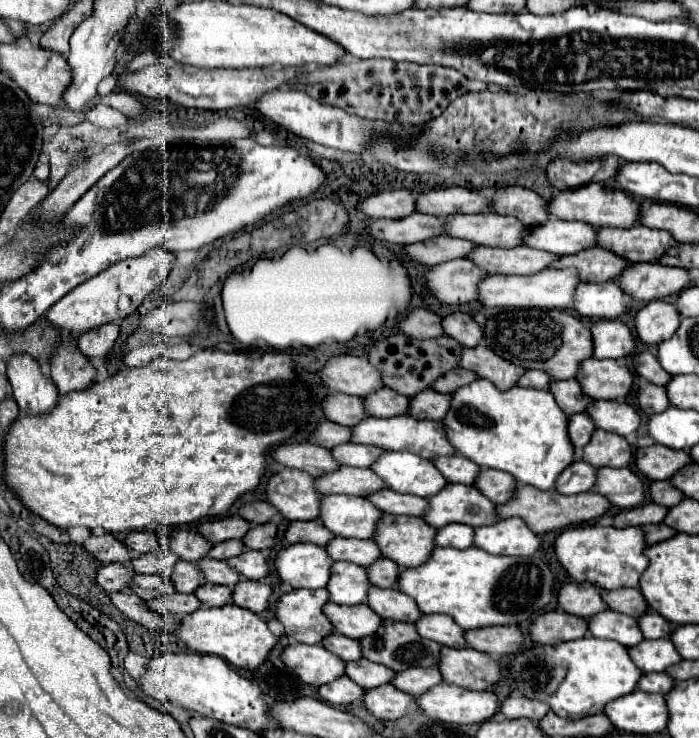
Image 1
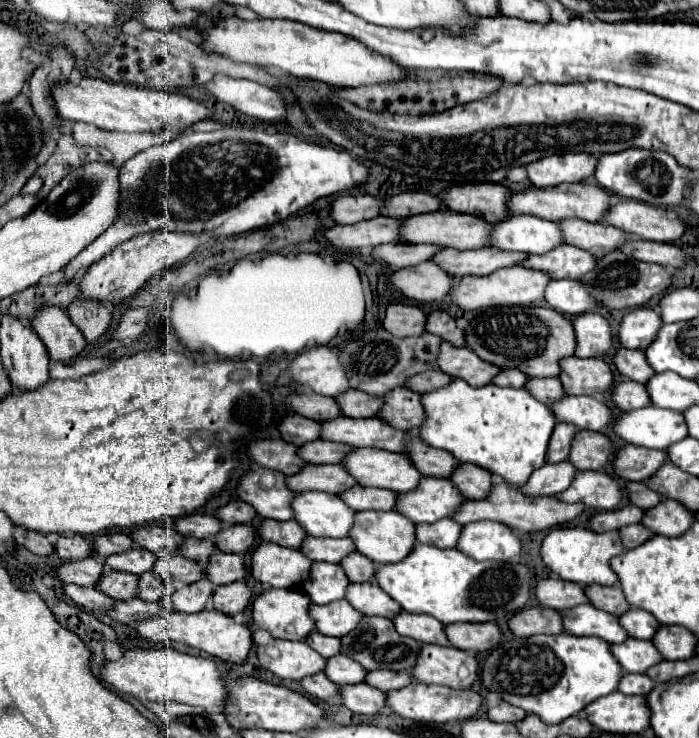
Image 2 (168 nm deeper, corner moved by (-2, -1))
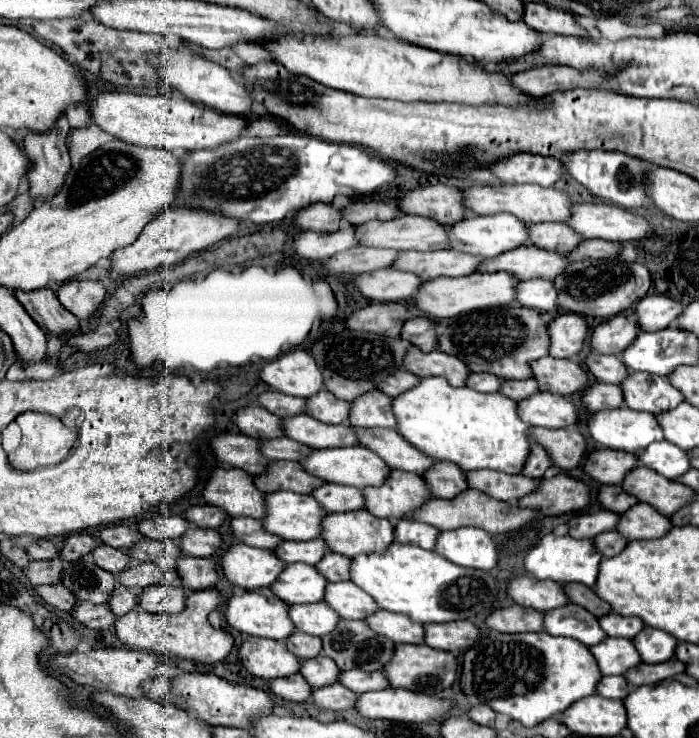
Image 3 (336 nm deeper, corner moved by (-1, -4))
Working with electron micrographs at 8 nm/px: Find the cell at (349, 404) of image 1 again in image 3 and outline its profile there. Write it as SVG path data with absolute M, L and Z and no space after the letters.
M262 392L258 396L258 404L280 418L304 412L304 398L290 398L286 394L278 394L278 392Z

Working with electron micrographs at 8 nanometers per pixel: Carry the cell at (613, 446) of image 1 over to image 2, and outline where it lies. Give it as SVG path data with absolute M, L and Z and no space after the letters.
M577 431L571 449L571 463L579 469L603 469L613 459L613 441L597 431Z

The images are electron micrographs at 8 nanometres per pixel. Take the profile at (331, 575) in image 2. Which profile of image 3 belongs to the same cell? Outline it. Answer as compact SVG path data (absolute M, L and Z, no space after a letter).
M288 564L274 580L270 590L274 590L274 594L286 604L310 604L322 600L326 584L326 578L322 578L314 566Z

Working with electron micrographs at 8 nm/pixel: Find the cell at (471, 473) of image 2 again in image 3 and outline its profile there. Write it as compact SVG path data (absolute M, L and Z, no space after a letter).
M434 462L422 474L422 478L434 498L454 498L468 488L464 472L458 470L458 466L452 462Z

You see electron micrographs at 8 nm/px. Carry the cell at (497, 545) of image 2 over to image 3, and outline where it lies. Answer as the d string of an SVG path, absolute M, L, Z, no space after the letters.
M458 528L440 532L436 538L434 552L458 566L476 570L490 570L498 562L498 552L490 534L478 528Z

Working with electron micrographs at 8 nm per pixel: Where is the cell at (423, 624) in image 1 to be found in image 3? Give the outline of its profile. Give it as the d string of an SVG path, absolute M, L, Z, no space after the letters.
M376 610L366 618L366 624L376 634L390 638L396 644L422 644L424 642L424 628L418 622L410 622L404 614L394 614L388 610Z

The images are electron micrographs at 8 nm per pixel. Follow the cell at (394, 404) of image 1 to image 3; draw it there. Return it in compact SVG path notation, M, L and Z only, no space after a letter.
M322 390L310 398L306 398L306 414L326 422L326 424L342 424L348 418L350 412L350 404L346 404L344 400L334 398L334 394L330 394L328 390Z

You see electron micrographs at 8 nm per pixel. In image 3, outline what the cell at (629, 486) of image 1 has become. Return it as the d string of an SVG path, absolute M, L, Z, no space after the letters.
M556 474L552 478L540 478L534 492L522 496L518 506L532 508L544 516L558 516L566 512L576 512L586 508L590 502L588 486L566 474Z

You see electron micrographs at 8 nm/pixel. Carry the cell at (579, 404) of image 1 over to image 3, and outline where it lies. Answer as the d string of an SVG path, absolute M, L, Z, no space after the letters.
M526 378L526 380L502 380L500 384L500 394L504 394L506 398L512 398L512 400L522 400L530 394L536 394L538 392L538 386L534 382L534 378Z

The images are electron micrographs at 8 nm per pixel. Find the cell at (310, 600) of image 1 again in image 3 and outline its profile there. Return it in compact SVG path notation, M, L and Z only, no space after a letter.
M258 588L228 598L228 602L224 604L224 620L228 626L242 634L264 636L272 640L286 640L294 630L294 624L288 618L288 604L282 602L280 598L274 598L270 588Z

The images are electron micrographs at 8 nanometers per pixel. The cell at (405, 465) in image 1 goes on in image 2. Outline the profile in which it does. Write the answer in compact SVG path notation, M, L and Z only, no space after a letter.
M355 449L355 455L343 463L347 471L363 487L381 487L395 493L407 493L417 489L423 479L409 455L379 451L379 449Z

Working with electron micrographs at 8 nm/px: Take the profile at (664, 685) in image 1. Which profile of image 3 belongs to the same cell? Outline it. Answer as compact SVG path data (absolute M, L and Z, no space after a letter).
M602 676L596 684L596 694L612 700L622 700L630 692L628 682L622 676Z

